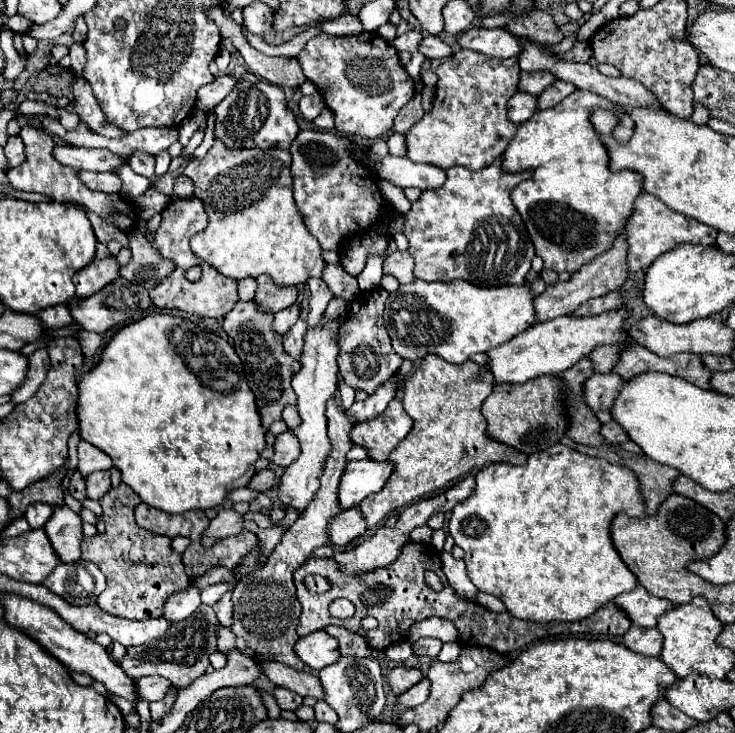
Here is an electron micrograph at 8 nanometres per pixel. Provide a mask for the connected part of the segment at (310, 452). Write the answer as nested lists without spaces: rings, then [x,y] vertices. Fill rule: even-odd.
[[[332,320],[324,326],[316,324],[314,328],[308,330],[306,340],[304,340],[304,354],[302,354],[302,370],[292,378],[292,388],[298,396],[298,414],[302,418],[300,426],[292,430],[292,434],[298,438],[300,442],[300,456],[286,468],[286,472],[280,476],[280,484],[276,486],[278,490],[278,500],[284,506],[290,506],[294,510],[298,510],[300,514],[304,514],[304,508],[308,508],[308,504],[312,502],[312,498],[318,492],[318,476],[322,472],[322,466],[328,458],[328,448],[330,448],[330,440],[326,436],[326,416],[324,416],[324,408],[326,402],[334,396],[336,388],[338,388],[338,364],[336,364],[336,356],[338,356],[338,320]]]

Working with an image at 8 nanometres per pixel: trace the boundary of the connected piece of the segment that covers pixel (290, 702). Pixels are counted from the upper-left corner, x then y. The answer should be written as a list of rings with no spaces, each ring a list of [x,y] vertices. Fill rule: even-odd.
[[[276,688],[274,690],[274,696],[276,696],[276,702],[282,710],[296,710],[300,704],[302,704],[302,696],[294,694],[292,690],[284,690],[284,688]]]

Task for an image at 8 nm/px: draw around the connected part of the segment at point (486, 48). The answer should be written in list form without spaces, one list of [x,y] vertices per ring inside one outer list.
[[[470,28],[468,32],[458,36],[458,44],[464,50],[470,48],[494,58],[512,58],[518,56],[522,50],[518,38],[504,28]]]

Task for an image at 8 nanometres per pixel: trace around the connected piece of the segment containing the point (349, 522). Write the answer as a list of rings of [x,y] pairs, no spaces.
[[[358,508],[340,512],[340,516],[336,516],[328,528],[328,534],[330,534],[330,540],[334,546],[346,546],[354,538],[362,536],[364,532],[366,532],[366,522]]]

